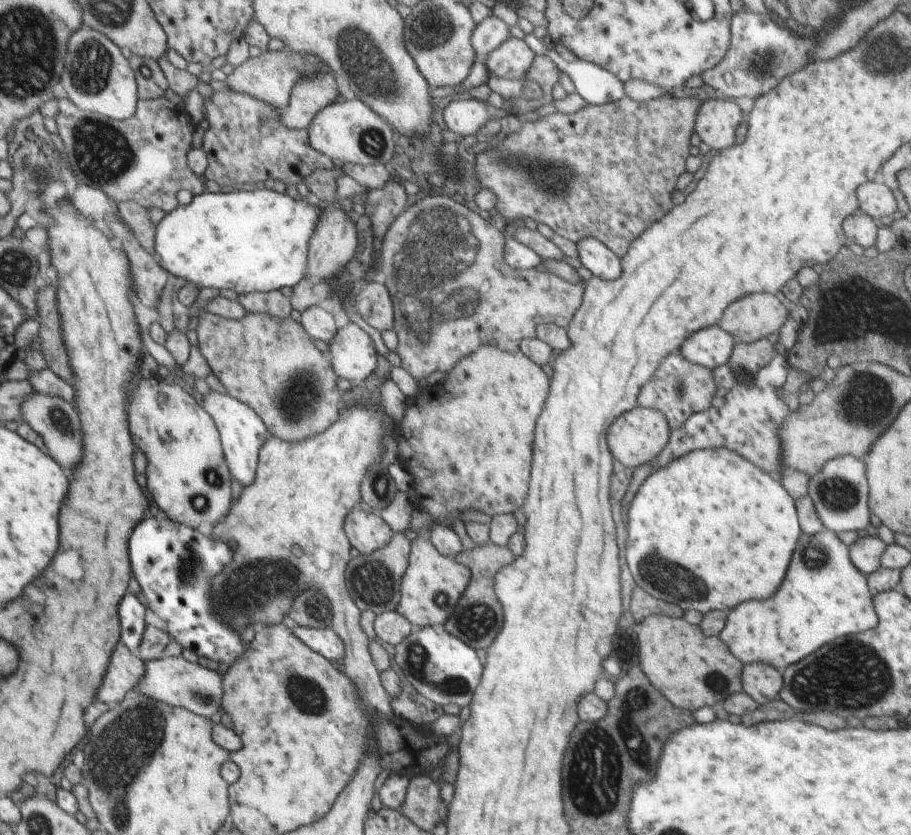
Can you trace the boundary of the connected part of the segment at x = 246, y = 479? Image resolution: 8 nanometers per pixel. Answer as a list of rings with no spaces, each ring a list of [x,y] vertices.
[[[210,390],[207,395],[200,397],[199,401],[204,410],[207,410],[208,414],[211,414],[211,417],[215,419],[216,426],[223,436],[224,454],[227,454],[232,476],[243,486],[252,484],[255,474],[258,472],[259,454],[271,437],[266,426],[264,426],[264,422],[260,420],[260,416],[252,408],[226,393]]]

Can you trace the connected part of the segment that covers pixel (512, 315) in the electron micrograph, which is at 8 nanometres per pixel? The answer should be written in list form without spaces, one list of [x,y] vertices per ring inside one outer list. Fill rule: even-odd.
[[[436,196],[425,197],[422,201],[418,201],[408,206],[405,211],[394,220],[392,226],[388,228],[383,240],[383,249],[381,250],[381,270],[386,276],[385,283],[388,294],[391,294],[392,302],[395,303],[395,325],[393,330],[398,336],[397,353],[400,356],[401,367],[416,380],[419,385],[425,384],[426,378],[440,370],[449,374],[456,366],[456,362],[460,362],[462,358],[478,350],[480,346],[496,346],[503,351],[517,351],[518,342],[523,338],[534,338],[537,336],[537,327],[540,325],[556,324],[562,328],[567,328],[574,314],[582,304],[584,289],[586,282],[581,281],[578,284],[574,282],[566,282],[563,278],[556,276],[551,272],[542,272],[542,270],[514,270],[512,266],[506,264],[504,260],[505,239],[503,232],[489,224],[484,219],[471,210],[471,207],[464,206],[460,202],[455,202],[452,198]]]

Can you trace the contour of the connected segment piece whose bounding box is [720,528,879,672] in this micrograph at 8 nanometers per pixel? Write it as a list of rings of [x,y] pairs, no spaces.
[[[828,528],[814,536],[801,533],[780,590],[772,598],[746,601],[731,609],[727,613],[726,624],[720,632],[722,642],[744,665],[766,663],[783,672],[787,666],[800,662],[802,658],[832,642],[834,638],[876,628],[879,616],[867,585],[867,575],[852,564],[849,552],[849,547],[840,540],[839,534]]]

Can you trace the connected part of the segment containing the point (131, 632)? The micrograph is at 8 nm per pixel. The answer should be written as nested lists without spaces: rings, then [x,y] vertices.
[[[128,594],[124,598],[124,606],[120,606],[120,622],[124,622],[124,644],[132,646],[136,654],[139,653],[139,646],[146,630],[146,609],[147,605],[134,594]]]

